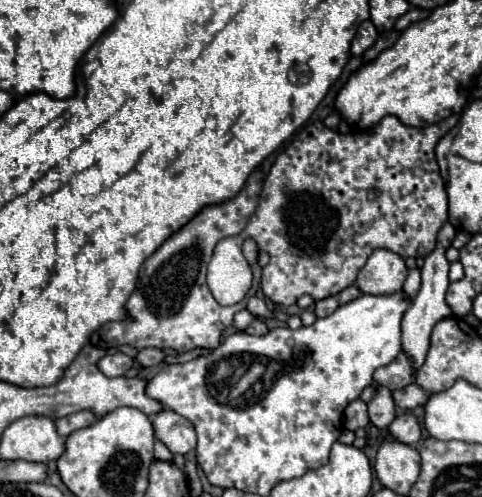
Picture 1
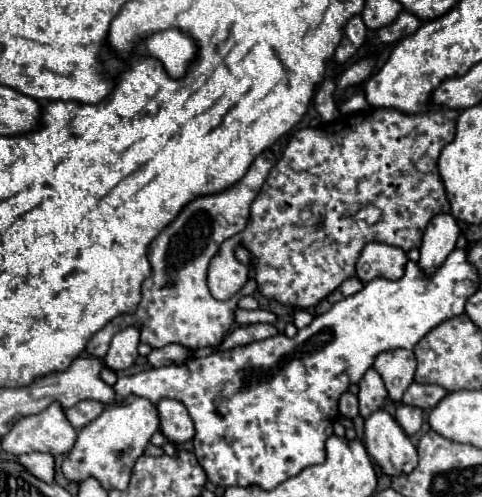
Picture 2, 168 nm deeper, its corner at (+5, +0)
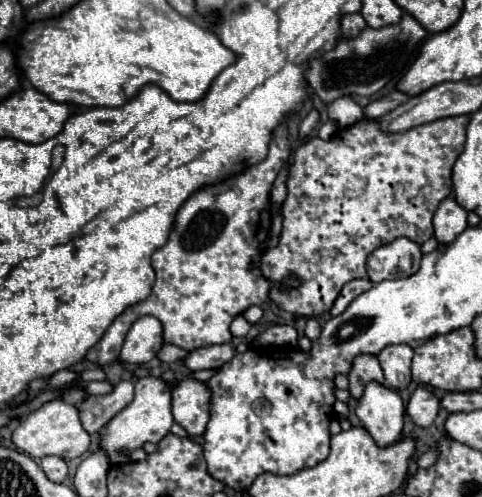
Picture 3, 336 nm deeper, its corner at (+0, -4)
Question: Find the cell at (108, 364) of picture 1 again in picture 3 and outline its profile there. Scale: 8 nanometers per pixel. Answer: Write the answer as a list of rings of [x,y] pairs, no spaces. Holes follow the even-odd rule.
[[[154,316],[138,318],[126,334],[120,350],[120,362],[144,364],[150,362],[162,346],[162,324]]]

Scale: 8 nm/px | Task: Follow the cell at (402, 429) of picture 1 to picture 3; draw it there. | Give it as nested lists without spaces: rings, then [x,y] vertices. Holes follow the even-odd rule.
[[[416,388],[416,392],[410,396],[406,412],[416,426],[428,428],[434,422],[438,408],[440,408],[438,398],[428,388]]]

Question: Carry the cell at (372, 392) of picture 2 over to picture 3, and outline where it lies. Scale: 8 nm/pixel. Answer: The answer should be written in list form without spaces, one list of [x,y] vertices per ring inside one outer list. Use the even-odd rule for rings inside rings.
[[[358,356],[354,360],[350,374],[348,374],[348,380],[350,380],[350,394],[356,400],[362,398],[368,382],[384,384],[384,374],[382,374],[382,368],[378,364],[378,358],[376,356]]]

